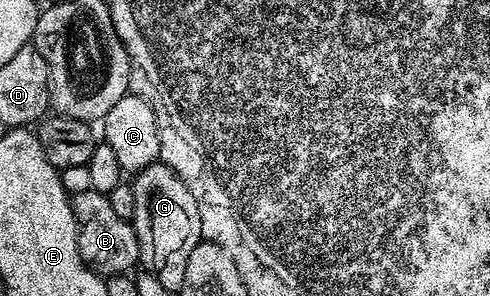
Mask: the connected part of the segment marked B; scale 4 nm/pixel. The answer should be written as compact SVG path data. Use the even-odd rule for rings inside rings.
M95 189L71 194L72 210L78 226L76 238L80 258L88 264L89 269L107 279L127 274L137 268L141 260L138 235L132 229L132 222L122 219L110 207L107 196ZM132 269L132 270L128 270Z

